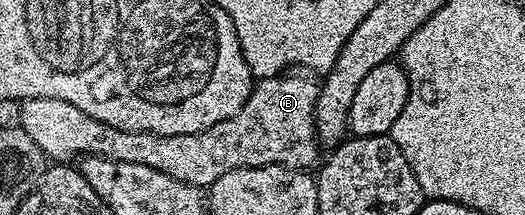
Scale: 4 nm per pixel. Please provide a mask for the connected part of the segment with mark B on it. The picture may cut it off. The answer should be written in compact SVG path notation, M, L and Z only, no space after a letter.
M282 75L280 77L267 77L258 80L252 91L249 93L247 103L243 103L243 107L239 107L239 111L235 111L235 115L231 115L231 119L223 119L219 123L215 123L215 127L207 127L207 131L199 131L191 135L155 135L154 133L140 133L139 131L119 131L119 127L111 127L107 123L103 123L99 119L91 119L91 115L83 115L83 111L79 111L79 107L71 107L71 103L63 103L63 99L27 99L20 102L21 121L19 127L23 131L27 131L27 135L31 135L31 139L35 139L35 143L39 143L42 154L46 158L52 159L57 163L69 163L76 159L84 159L87 157L106 157L112 161L122 161L123 163L143 163L143 167L155 167L155 171L163 171L163 175L171 175L171 179L179 179L188 185L196 185L198 187L208 187L215 183L215 179L219 179L219 175L227 175L227 171L235 171L236 169L250 169L251 167L259 167L260 165L286 165L292 169L308 170L309 165L316 166L317 149L319 150L319 142L317 140L317 120L313 112L315 111L315 103L317 102L318 82L312 76L301 75L305 77L289 77L293 75Z

